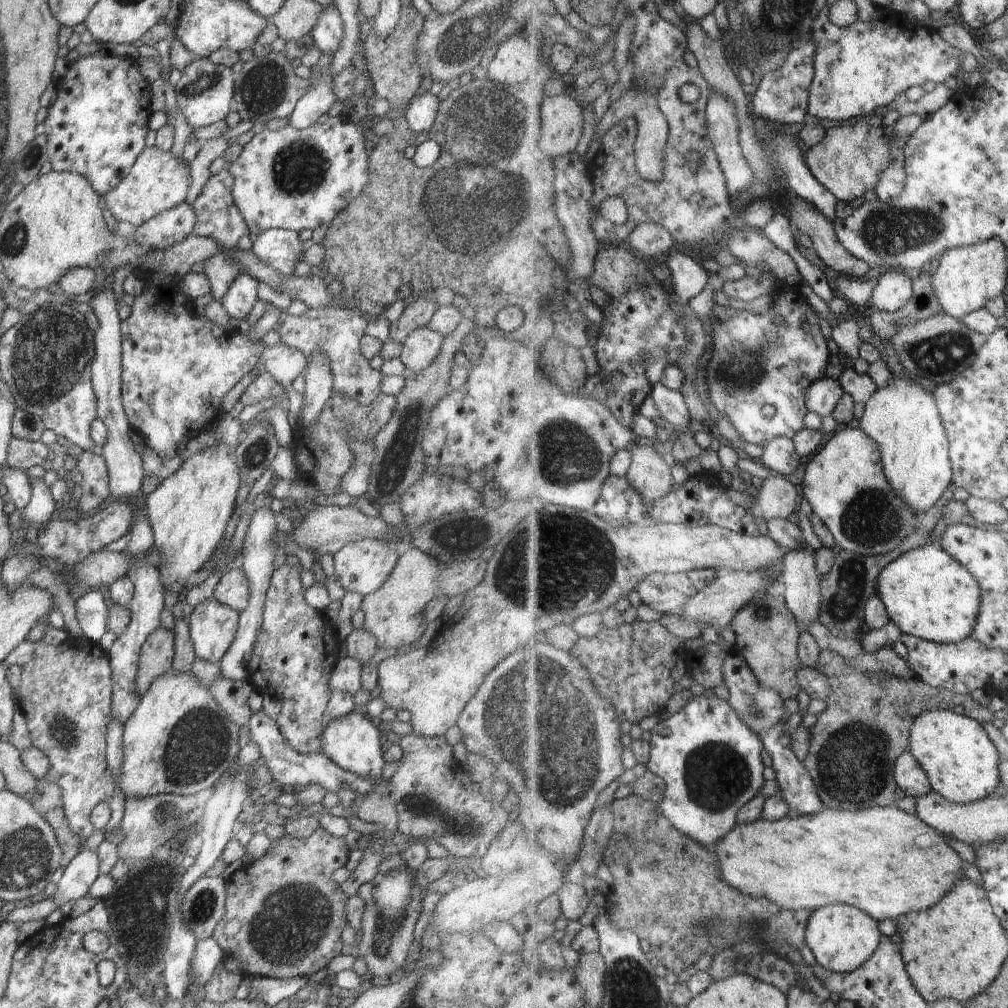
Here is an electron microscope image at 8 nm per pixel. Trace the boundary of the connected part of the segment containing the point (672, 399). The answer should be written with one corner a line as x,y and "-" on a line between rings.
662,382
654,386
652,398
657,404
662,418
677,428
692,428
695,421
687,406
687,401
680,391
668,390

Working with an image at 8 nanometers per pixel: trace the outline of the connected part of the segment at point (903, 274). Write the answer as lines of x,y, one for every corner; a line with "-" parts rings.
888,270
879,280
871,304
876,310
896,313
910,304
915,294
915,275
904,270

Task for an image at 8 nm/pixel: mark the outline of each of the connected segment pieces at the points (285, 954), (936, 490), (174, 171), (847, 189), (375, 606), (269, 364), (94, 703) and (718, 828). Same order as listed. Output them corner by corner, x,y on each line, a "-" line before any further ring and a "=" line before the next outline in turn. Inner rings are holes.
323,827
300,840
282,833
271,841
270,849
262,858
244,865
225,880
225,914
212,938
226,957
238,962
242,976
269,977
288,982
295,977
309,978
341,954
341,933
348,924
345,910
349,898
341,890
341,884
333,880
333,874
346,865
349,852
344,837
334,837
-
231,920
237,920
242,927
236,936
229,938
224,929
225,924
=
894,376
887,387
879,389
867,403
861,428
881,446
885,472
896,493
917,512
929,511
954,486
953,460
949,434
941,418
934,393
927,392
913,380
=
146,148
134,165
131,172
105,196
108,211
117,221
126,221
140,227
155,215
185,203
191,184
188,164
178,160
171,152
161,152
158,148
=
858,118
846,123
828,124
824,142
812,147
806,156
808,167
822,184
840,201
857,205
864,194
877,189
882,173
886,172
886,160
882,160
882,144
889,139
884,134
885,127
872,126
868,118
=
416,548
408,550
397,559
396,567
386,582
375,592
364,596
360,606
366,617
363,630
376,638
377,649
383,655
415,645
427,629
425,609
428,602
437,597
447,600
468,593
482,582
486,570
487,561
482,558
442,565
=
283,343
272,348
266,347
258,361
262,364
262,370
268,372
284,388
286,394
294,394
293,383
307,368
305,357
=
69,637
58,646
48,645
42,638
33,644
33,656
22,667
22,680
17,696
18,706
28,724
32,745
49,759
51,765
44,779
57,783
62,788
62,810
72,833
83,844
96,830
89,820
92,810
102,802
109,802
117,788
106,757
107,727
111,722
113,696
109,657
98,642
90,641
86,637
=
712,692
694,697
673,716
663,716
647,737
652,746
648,766
651,772
668,782
664,802
660,803
661,810
681,832
709,849
715,849
716,844
738,826
741,810
761,794
766,784
762,756
766,748
762,738
741,718
730,700
722,700

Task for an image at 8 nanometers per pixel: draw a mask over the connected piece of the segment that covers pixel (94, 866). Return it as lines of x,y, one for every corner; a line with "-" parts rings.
82,848
79,854
66,866
58,882
56,893
50,898
59,907
66,902
85,898
90,886
99,878
99,859
96,850

